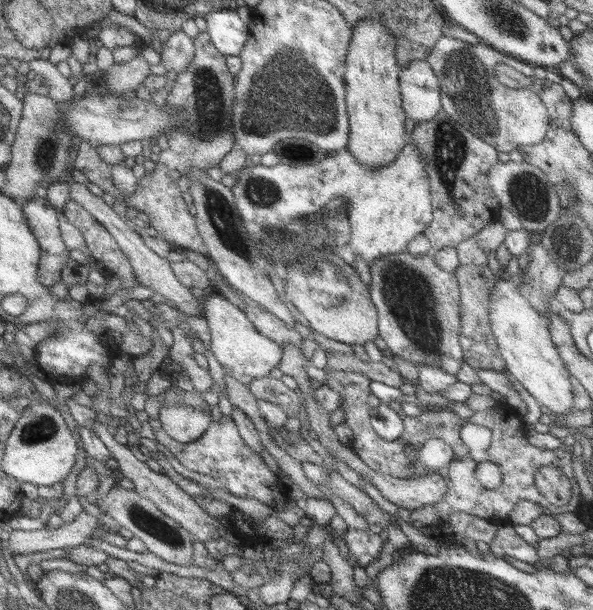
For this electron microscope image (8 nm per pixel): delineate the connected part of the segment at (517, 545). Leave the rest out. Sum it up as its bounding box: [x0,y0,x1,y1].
[489,524,539,565]

